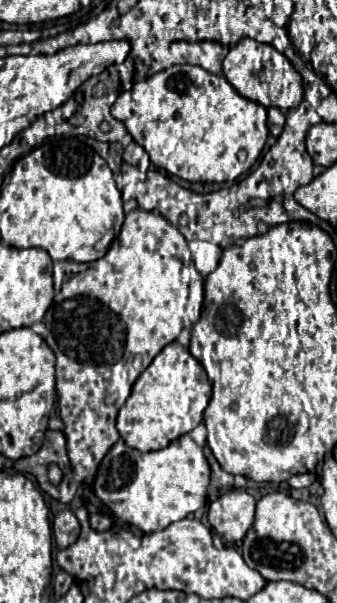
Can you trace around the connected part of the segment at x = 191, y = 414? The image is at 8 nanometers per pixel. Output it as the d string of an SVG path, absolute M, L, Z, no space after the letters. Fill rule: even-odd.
M170 342L134 382L130 398L118 412L116 428L120 437L124 438L124 442L134 450L152 452L152 450L166 448L172 440L180 438L182 434L192 432L202 422L202 412L206 410L210 396L212 396L212 384L206 376L206 370L186 348L180 346L180 342Z

